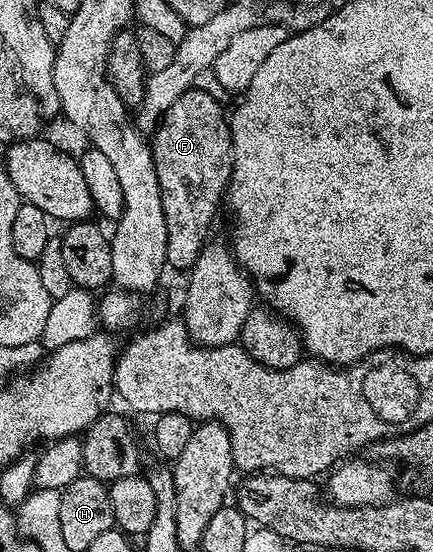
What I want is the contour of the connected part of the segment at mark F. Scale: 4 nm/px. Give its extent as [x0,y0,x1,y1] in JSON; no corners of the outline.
[151,87,233,269]

